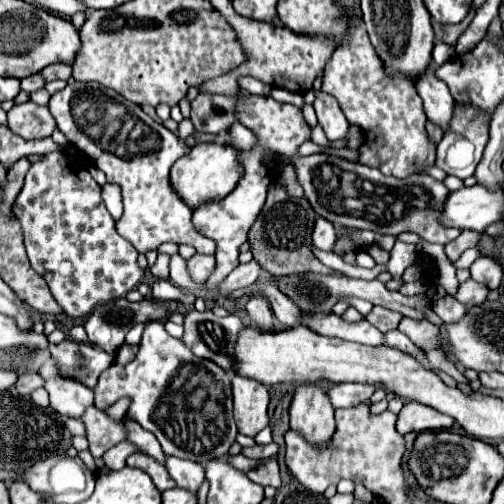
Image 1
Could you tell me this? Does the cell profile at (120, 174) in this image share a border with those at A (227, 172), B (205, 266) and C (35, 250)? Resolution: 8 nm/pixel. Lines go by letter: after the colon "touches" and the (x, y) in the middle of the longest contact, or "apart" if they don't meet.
A: touches (170, 182)
B: touches (204, 254)
C: touches (125, 239)

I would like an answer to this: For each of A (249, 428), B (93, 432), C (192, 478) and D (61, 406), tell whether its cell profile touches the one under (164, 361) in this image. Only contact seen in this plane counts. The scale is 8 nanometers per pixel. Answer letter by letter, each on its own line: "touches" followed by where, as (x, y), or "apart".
A: touches (233, 405)
B: touches (98, 408)
C: touches (184, 459)
D: touches (93, 397)

